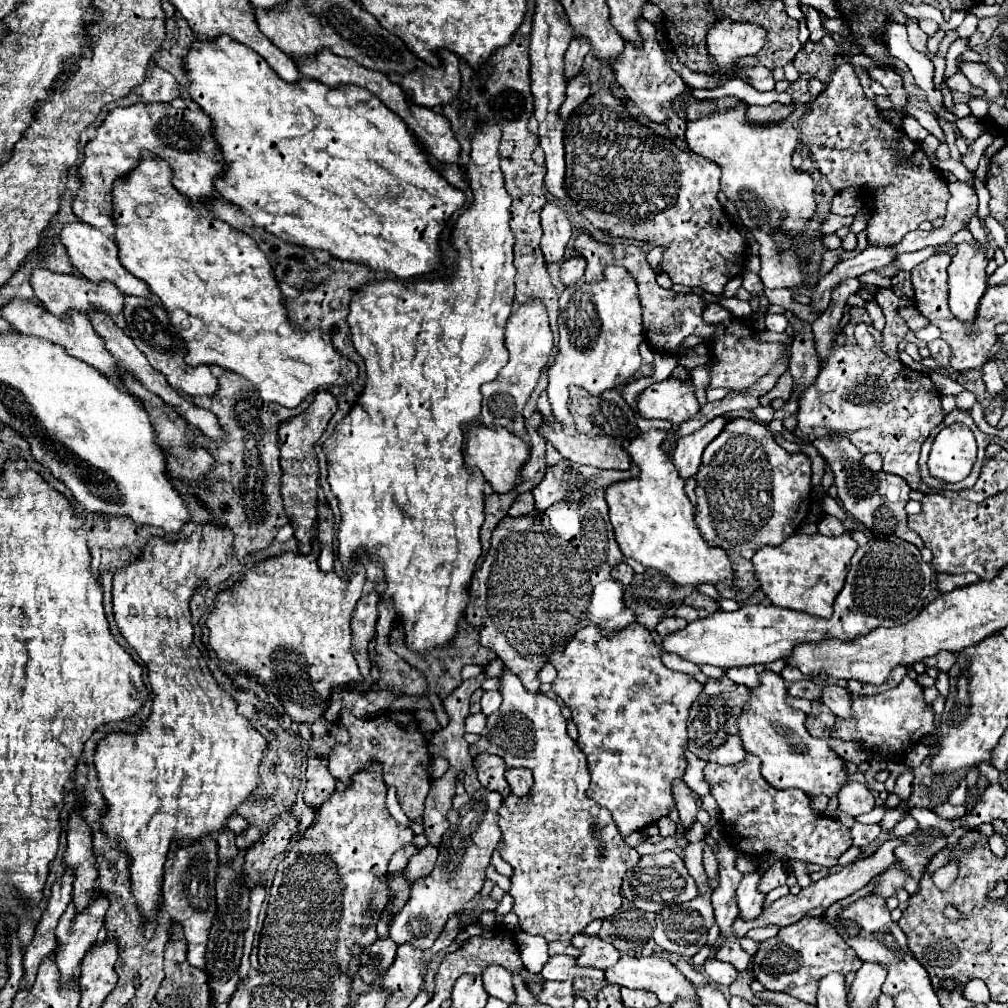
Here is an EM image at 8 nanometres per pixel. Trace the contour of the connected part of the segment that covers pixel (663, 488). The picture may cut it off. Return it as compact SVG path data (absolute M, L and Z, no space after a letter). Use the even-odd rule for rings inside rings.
M649 431L637 435L631 441L625 441L625 449L641 467L641 475L635 479L613 483L605 491L615 541L619 543L623 557L631 557L643 567L665 573L675 585L715 587L723 583L735 591L735 571L725 549L707 545L707 541L699 533L693 503L685 493L685 481L679 477L669 455L661 451L661 443L665 441L665 437L665 431Z

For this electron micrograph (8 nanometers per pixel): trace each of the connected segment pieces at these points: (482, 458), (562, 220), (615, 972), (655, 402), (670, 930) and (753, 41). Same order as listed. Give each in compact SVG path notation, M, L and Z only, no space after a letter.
M473 425L465 429L465 465L469 471L479 467L483 477L497 493L509 493L509 489L515 489L515 485L523 481L523 477L519 477L519 469L523 469L529 457L531 457L529 447L507 429L485 427L485 425Z
M551 199L545 203L541 211L541 227L543 227L541 251L545 255L545 261L547 263L561 261L567 241L571 237L571 223L565 211Z
M621 957L619 963L611 969L605 971L605 979L611 983L617 983L621 987L629 987L629 989L645 989L645 991L653 991L659 1001L663 1005L673 1005L679 999L689 999L689 1001L699 1001L695 997L695 985L671 963L659 957Z
M675 377L649 385L637 397L637 413L643 419L665 419L673 425L691 419L699 409L693 385L681 383Z
M695 897L693 901L683 903L683 905L669 905L661 913L657 913L655 923L657 923L657 927L653 931L655 943L665 951L691 959L697 953L697 949L701 949L707 943L707 931L713 927L715 917L713 917L709 897Z
M721 19L707 33L707 49L713 55L715 73L731 73L733 61L743 55L755 55L763 47L763 29L759 25Z

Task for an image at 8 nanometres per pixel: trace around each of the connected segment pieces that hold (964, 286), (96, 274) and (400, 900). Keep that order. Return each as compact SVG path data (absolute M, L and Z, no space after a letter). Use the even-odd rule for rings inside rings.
M969 243L957 245L957 253L949 265L949 307L953 315L971 323L977 317L979 301L987 291L987 259Z
M71 223L71 225L65 225L63 231L61 231L61 243L67 247L67 253L71 257L71 263L75 265L77 271L81 271L89 281L93 283L101 283L101 281L109 281L113 285L117 285L117 289L125 295L139 295L143 299L149 299L149 301L155 301L157 303L157 297L151 295L151 291L147 289L147 285L143 281L139 281L137 277L133 277L119 261L119 249L115 245L113 239L105 237L99 229L87 225L87 223Z
M399 871L395 879L387 879L387 881L389 881L389 905L391 905L391 913L397 913L407 903L411 887L409 887L407 879L403 877L403 871Z

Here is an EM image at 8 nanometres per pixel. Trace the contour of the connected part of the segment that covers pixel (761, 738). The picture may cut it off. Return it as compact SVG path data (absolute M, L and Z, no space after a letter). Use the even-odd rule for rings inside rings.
M763 671L761 685L751 691L747 709L737 721L743 747L763 761L763 777L775 789L803 789L807 795L835 797L847 783L845 761L827 745L813 737L805 727L805 713L787 705L787 687L781 675Z

